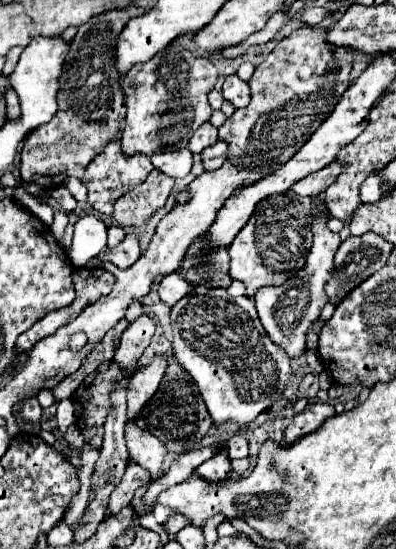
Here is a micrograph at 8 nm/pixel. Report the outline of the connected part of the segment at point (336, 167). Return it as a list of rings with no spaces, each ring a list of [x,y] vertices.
[[[333,160],[329,166],[325,166],[323,170],[299,180],[297,184],[293,184],[293,192],[299,196],[317,196],[321,192],[327,190],[327,186],[331,186],[331,182],[341,174],[345,166],[339,160]]]

